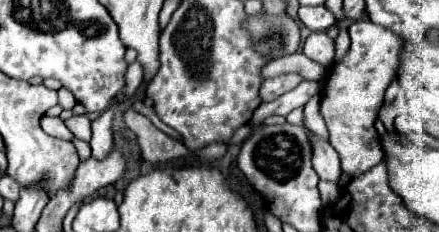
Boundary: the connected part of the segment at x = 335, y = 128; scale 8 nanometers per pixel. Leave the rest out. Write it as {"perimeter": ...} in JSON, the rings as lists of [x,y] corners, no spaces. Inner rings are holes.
{"perimeter":[[[357,20],[349,26],[351,48],[331,68],[327,68],[321,90],[321,114],[327,122],[329,142],[341,158],[341,168],[349,176],[369,172],[383,160],[375,120],[383,106],[383,96],[389,84],[397,78],[401,52],[405,48],[403,36],[381,28],[369,20]]]}

